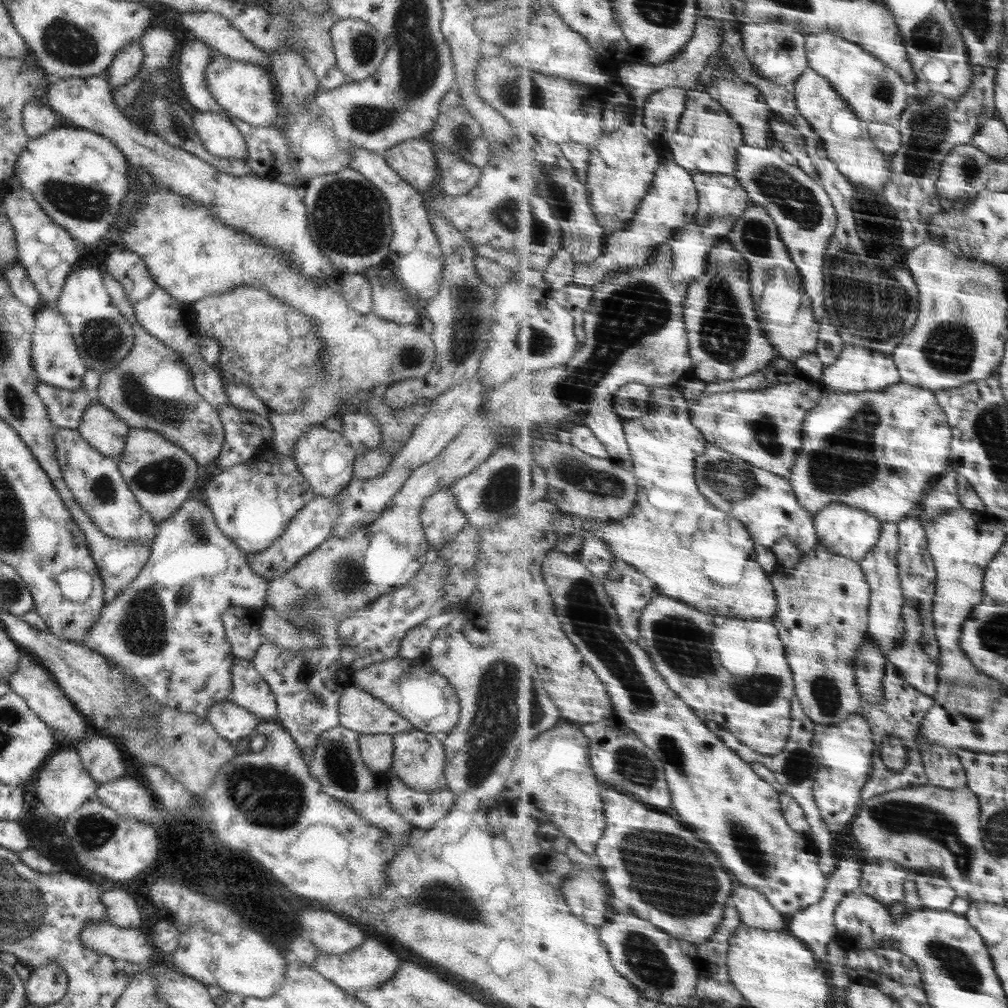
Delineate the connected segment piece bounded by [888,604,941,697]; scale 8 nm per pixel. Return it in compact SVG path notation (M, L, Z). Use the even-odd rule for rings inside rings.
M910 604L905 606L903 613L907 633L902 639L901 647L888 652L888 658L912 686L936 697L941 684L941 662L931 657L922 645L925 633L922 613Z

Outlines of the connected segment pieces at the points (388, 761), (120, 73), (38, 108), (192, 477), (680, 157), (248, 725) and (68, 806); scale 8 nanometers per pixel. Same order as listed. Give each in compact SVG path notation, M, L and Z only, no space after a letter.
M363 733L359 738L361 759L372 772L384 774L393 763L392 735L380 733Z
M130 43L119 48L107 68L107 75L105 75L107 82L112 88L126 84L142 69L144 57L141 43Z
M34 99L33 103L28 101L21 115L23 116L23 129L29 138L38 138L59 126L60 116L46 103L41 103L37 99Z
M132 427L128 432L117 465L136 501L150 513L156 524L182 507L198 478L199 464L183 448L154 431L142 428Z
M692 88L688 93L688 108L681 118L679 131L667 139L676 163L690 169L694 174L735 174L740 156L739 148L746 144L742 125L708 90Z
M230 701L210 705L205 718L222 738L232 744L241 738L248 737L258 723L262 722L245 708Z
M77 750L52 753L48 759L44 760L34 775L36 776L36 789L34 790L36 801L48 812L60 818L72 816L82 804L95 798L98 788L97 782L83 767Z

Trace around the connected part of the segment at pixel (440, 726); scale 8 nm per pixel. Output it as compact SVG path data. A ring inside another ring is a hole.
M399 655L394 658L372 663L370 666L349 672L349 684L361 688L364 692L379 698L384 704L389 704L400 716L410 721L413 728L432 734L433 732L450 732L459 721L460 705L452 687L445 683L444 677L421 659L402 659Z

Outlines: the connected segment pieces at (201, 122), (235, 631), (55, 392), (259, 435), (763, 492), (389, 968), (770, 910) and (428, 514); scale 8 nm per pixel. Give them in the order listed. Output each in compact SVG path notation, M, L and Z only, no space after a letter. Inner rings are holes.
M196 111L191 121L204 148L218 158L248 161L246 141L232 121L217 112Z
M248 607L246 616L238 618L234 610L227 610L222 615L226 639L230 642L231 651L235 657L252 660L263 642L260 633L262 609Z
M38 381L36 393L47 408L50 422L57 428L78 429L85 408L90 404L100 404L98 394L90 392L85 386L78 391L66 391Z
M224 406L218 411L226 434L216 458L221 470L249 463L264 448L265 442L274 436L270 422L255 412L232 406Z
M710 442L707 451L697 460L697 479L700 492L710 500L710 504L738 517L749 528L758 545L776 546L780 540L788 538L807 555L821 544L817 514L800 505L789 478L766 472L765 468Z
M365 938L364 942L354 949L354 952L349 952L348 954L336 956L335 954L319 953L313 962L312 968L322 976L325 976L336 987L342 989L343 992L353 995L360 990L388 983L388 980L397 973L400 965L400 958L390 948L382 946L374 938Z
M737 882L732 902L741 913L744 923L763 929L787 931L789 917L779 912L770 902L769 896L762 894L757 888Z
M452 483L443 486L440 491L426 498L422 505L421 521L430 553L432 548L442 548L450 544L467 524L466 517L452 495L452 488Z

